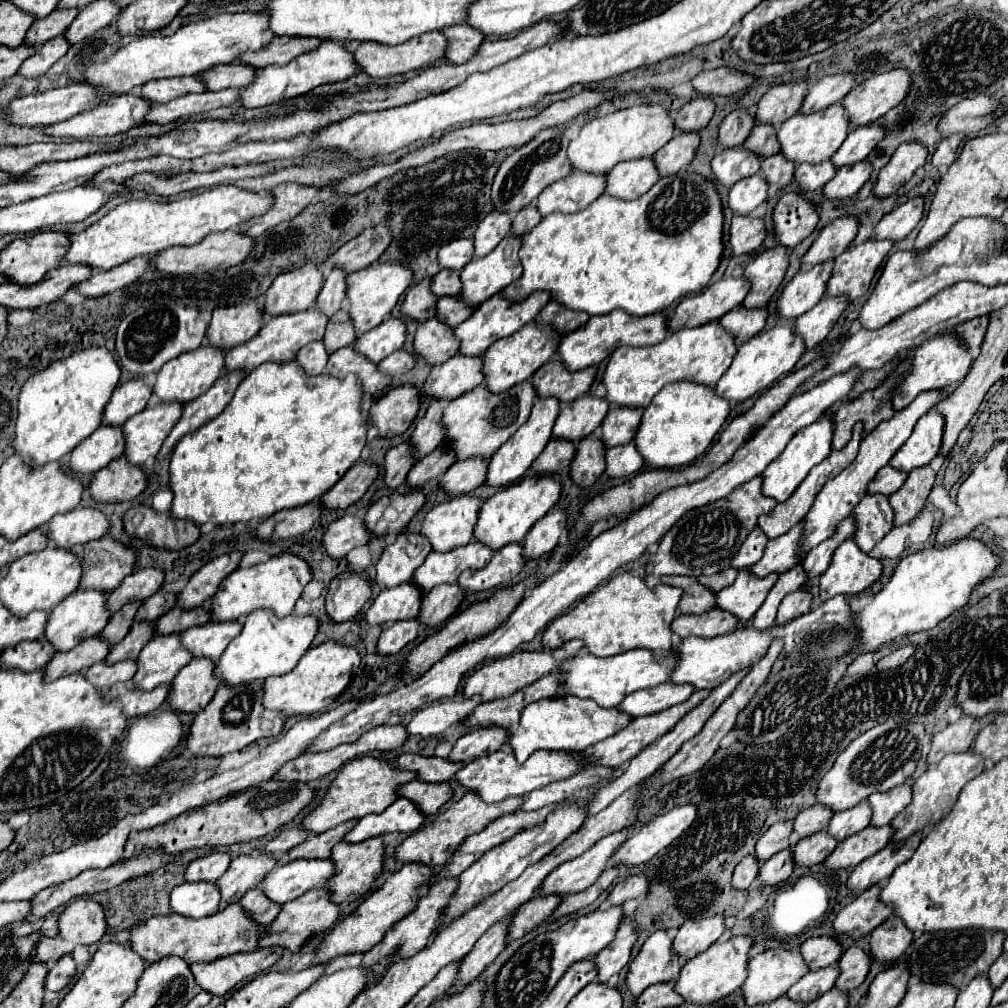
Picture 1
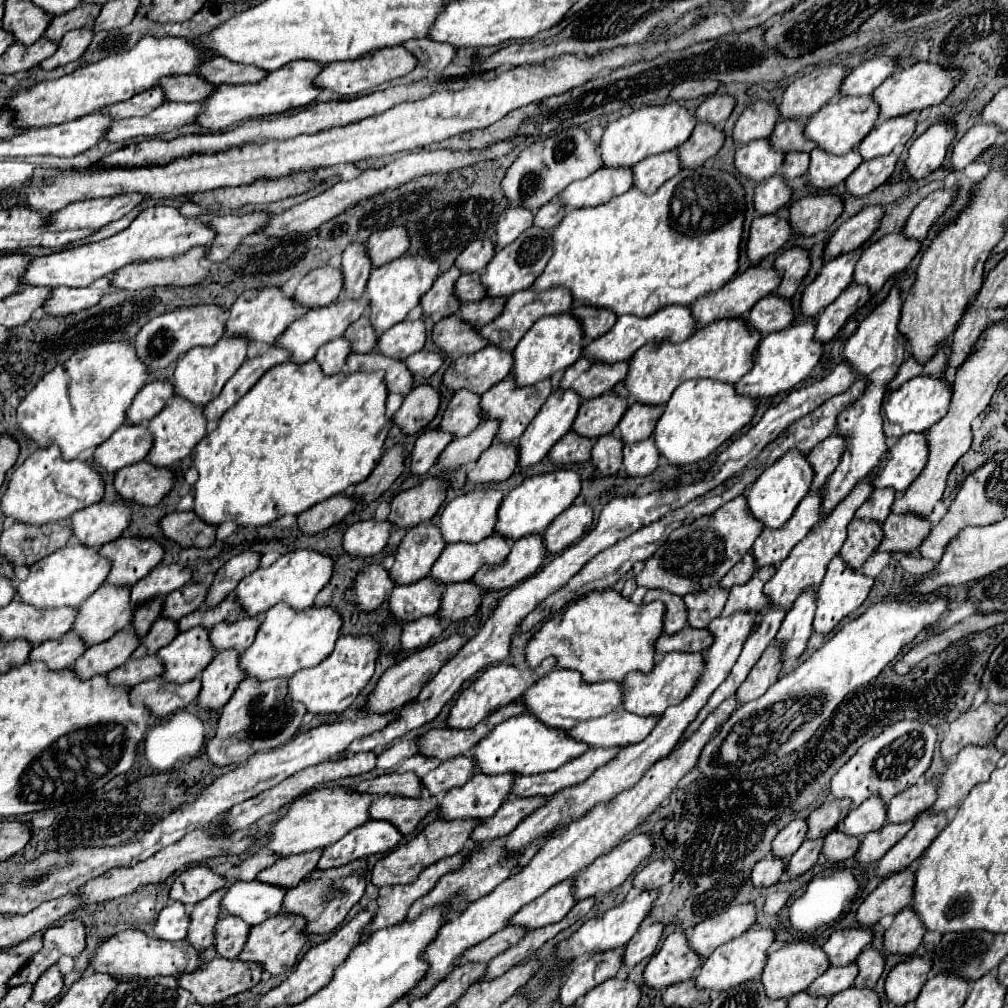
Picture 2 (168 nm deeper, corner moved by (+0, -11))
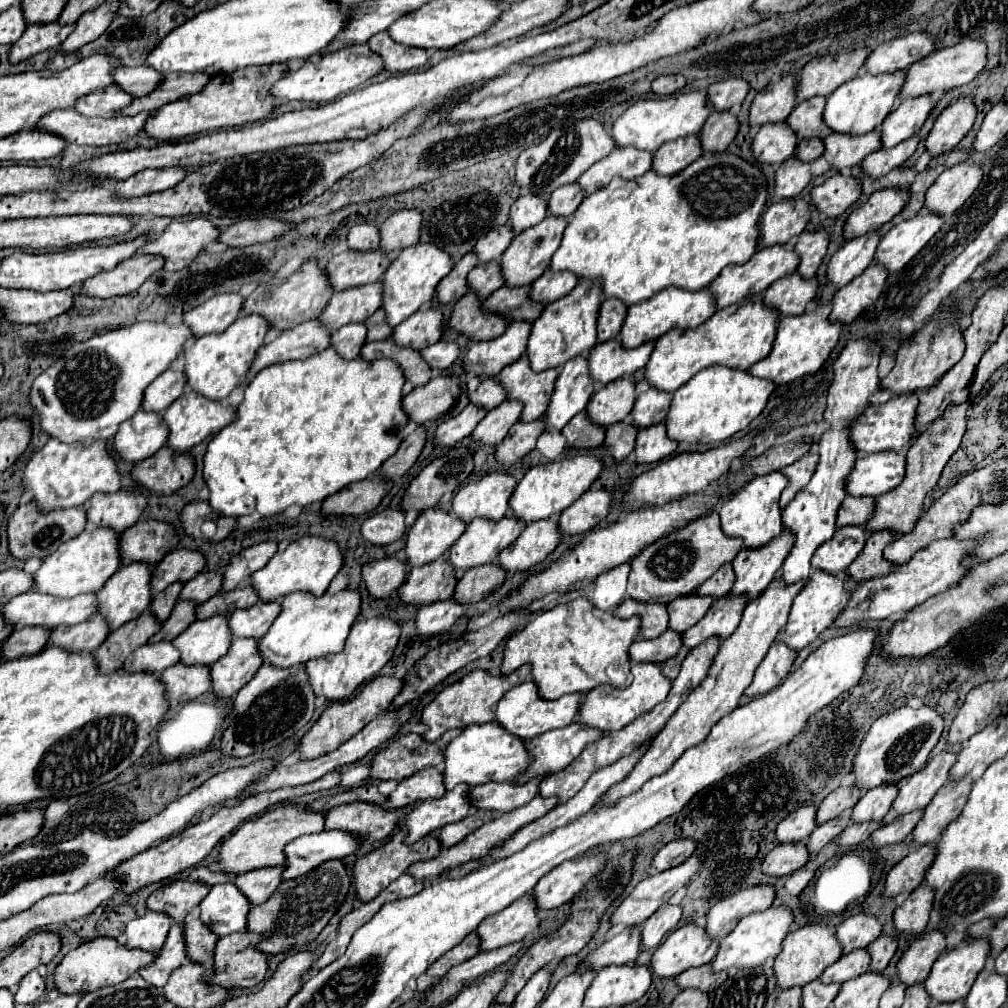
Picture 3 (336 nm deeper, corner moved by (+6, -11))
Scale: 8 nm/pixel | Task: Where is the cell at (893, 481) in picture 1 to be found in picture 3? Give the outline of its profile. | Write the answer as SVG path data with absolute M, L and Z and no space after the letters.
M847 496L839 510L837 510L837 526L863 526L863 522L867 522L867 518L871 518L871 510L873 510L875 500L873 498L855 498L855 496Z

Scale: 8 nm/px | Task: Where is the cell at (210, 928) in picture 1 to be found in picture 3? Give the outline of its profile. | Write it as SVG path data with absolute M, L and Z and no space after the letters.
M95 938L71 950L61 960L61 964L53 972L55 988L59 990L59 994L77 994L77 992L91 992L103 986L119 984L127 980L131 974L135 974L139 966L151 962L151 958L153 954L143 954L143 950L123 950L123 946L119 946L115 938Z

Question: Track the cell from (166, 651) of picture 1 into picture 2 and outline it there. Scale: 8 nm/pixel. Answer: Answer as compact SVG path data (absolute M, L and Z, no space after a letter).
M201 626L179 632L171 644L163 646L157 652L157 658L163 662L163 682L171 684L185 684L193 680L211 660L213 660L213 648L209 646L207 630L201 630Z

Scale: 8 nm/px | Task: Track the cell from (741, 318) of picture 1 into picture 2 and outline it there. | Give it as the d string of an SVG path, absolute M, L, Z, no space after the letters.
M775 292L757 302L757 306L753 306L753 310L749 310L749 314L745 316L745 322L761 336L787 328L791 320L793 320L791 302L777 298Z

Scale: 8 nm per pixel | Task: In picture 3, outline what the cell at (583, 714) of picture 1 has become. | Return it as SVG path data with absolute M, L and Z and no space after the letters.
M495 722L489 724L473 724L467 726L443 752L445 756L445 770L443 770L443 782L445 788L451 790L457 784L477 786L487 782L507 782L519 776L531 762L523 742L515 742L511 734L503 734Z

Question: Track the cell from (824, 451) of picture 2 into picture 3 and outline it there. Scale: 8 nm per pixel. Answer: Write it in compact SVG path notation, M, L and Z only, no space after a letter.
M811 452L811 454L807 454L807 456L803 456L801 462L795 462L795 464L791 464L791 466L787 466L787 468L781 470L781 474L787 476L787 480L789 480L789 484L787 484L785 490L781 492L781 500L779 500L779 508L781 508L781 510L783 510L783 508L787 506L787 502L791 502L791 498L811 480L811 474L813 474L813 470L815 470L815 466L817 466L817 460L819 460L817 454Z

